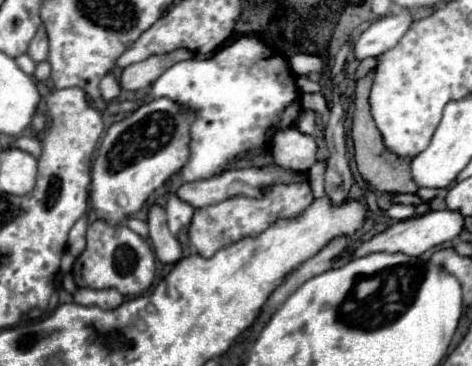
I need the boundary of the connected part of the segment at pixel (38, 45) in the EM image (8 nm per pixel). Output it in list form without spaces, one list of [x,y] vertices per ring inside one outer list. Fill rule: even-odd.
[[[43,26],[37,30],[33,42],[29,44],[27,54],[33,58],[33,62],[47,60],[47,34],[45,34],[45,28]]]

